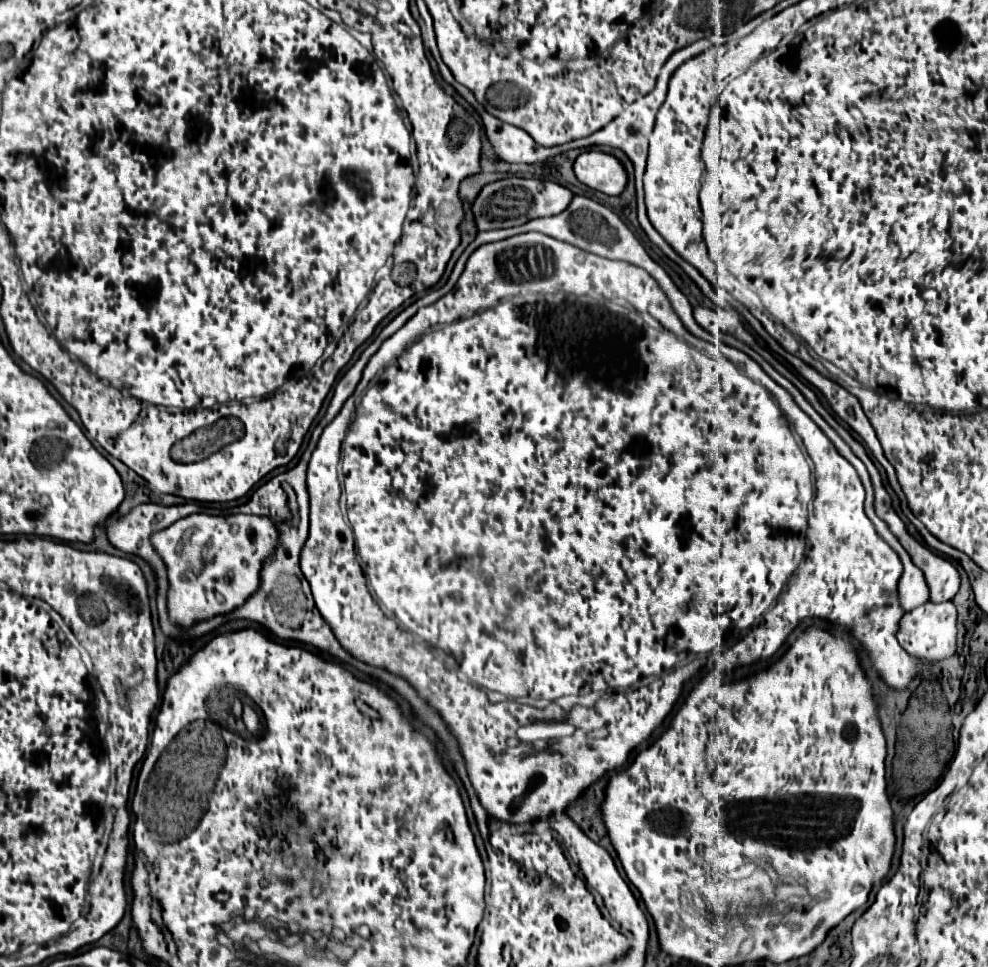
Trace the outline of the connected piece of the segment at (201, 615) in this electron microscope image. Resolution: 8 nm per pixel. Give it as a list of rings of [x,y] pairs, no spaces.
[[[206,513],[192,514],[169,528],[153,534],[153,546],[167,564],[169,588],[169,616],[177,626],[193,626],[199,620],[211,618],[215,614],[229,612],[245,602],[259,586],[259,570],[263,558],[273,554],[277,544],[277,530],[269,518],[235,514],[214,516]]]

